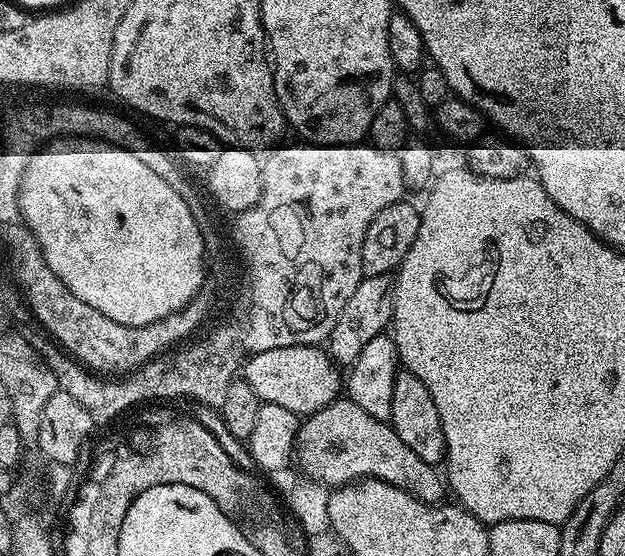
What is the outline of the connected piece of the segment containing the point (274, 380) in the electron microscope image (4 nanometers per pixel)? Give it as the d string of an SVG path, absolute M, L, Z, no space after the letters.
M297 344L247 355L241 365L240 376L248 382L248 386L252 386L252 390L256 390L261 403L284 406L284 410L292 410L299 418L305 418L316 411L324 410L334 400L339 399L344 388L344 376L338 372L341 372L339 365L330 359L330 353L325 347Z

